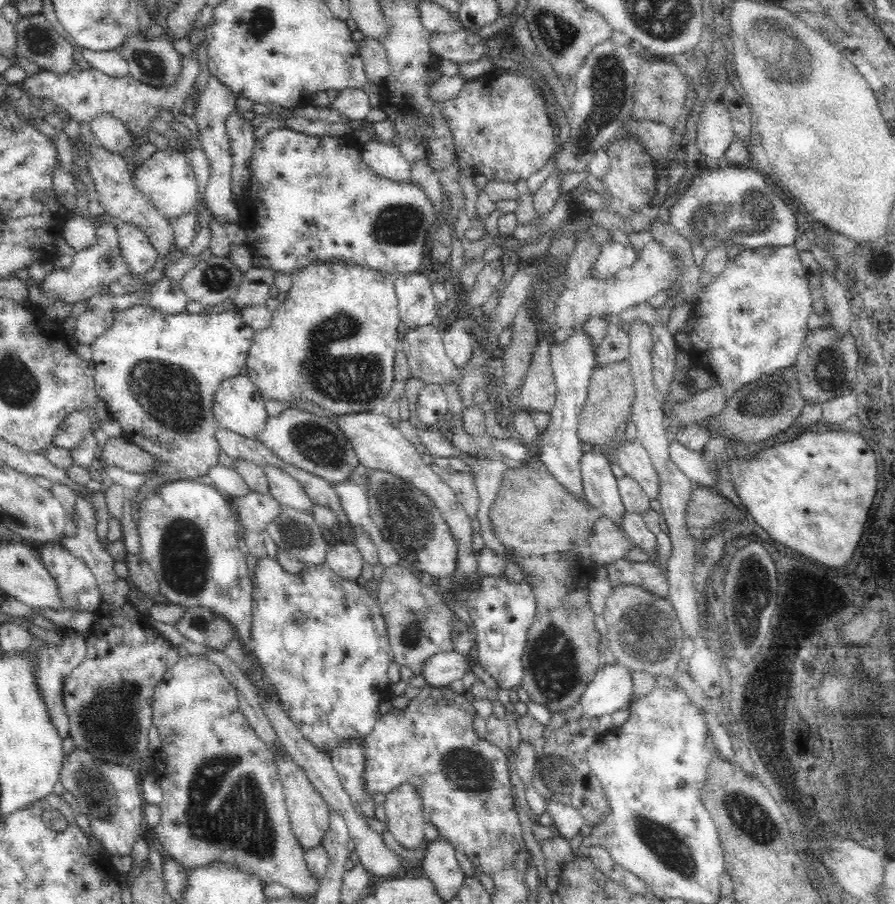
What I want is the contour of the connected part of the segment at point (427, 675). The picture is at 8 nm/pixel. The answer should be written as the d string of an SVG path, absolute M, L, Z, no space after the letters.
M452 651L440 652L424 660L419 675L429 687L448 687L452 681L462 678L467 666L465 660Z

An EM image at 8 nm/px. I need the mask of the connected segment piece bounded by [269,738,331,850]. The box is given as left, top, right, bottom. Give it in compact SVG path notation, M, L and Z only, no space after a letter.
M276 738L272 746L269 746L269 750L270 753L272 753L273 763L277 766L293 833L296 835L296 838L304 850L319 845L320 839L324 832L328 830L331 820L331 812L327 804L315 789L315 786L312 786L305 770L294 762L294 759L288 754L278 738Z

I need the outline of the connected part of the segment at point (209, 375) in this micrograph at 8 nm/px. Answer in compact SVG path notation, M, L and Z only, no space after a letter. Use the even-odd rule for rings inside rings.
M136 304L131 307L124 307L113 315L110 326L105 328L91 342L93 353L93 381L95 382L95 393L98 399L102 399L107 404L108 411L112 413L112 418L121 422L124 434L132 438L136 444L146 448L150 453L157 454L167 462L167 466L160 472L176 471L177 474L188 474L189 476L204 476L212 464L218 463L218 447L214 442L213 428L218 425L212 418L209 411L209 404L212 400L213 390L217 384L222 382L228 376L238 374L240 368L244 366L247 357L248 347L252 340L254 330L250 328L244 319L233 309L224 312L208 310L204 313L191 314L187 311L181 313L167 313L154 305Z

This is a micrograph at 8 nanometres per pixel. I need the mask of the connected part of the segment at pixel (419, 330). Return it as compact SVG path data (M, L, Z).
M437 323L417 324L407 326L403 331L398 328L397 344L405 354L408 374L417 378L420 382L437 382L450 384L462 397L462 384L464 384L464 366L456 366L445 353L440 340L440 330Z

